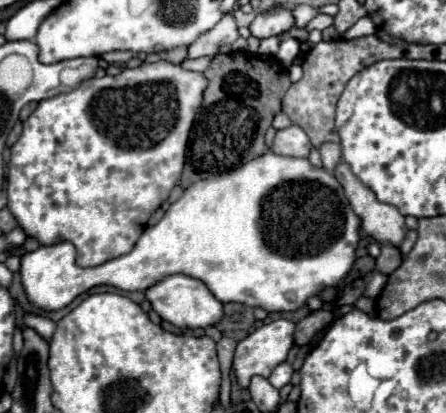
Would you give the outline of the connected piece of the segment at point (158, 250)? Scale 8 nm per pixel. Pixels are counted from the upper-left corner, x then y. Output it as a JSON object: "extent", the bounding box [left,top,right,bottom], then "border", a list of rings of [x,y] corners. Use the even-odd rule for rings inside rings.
{"extent":[20,152,360,312],"border":[[[266,152],[230,174],[206,178],[188,186],[180,200],[170,204],[164,218],[142,232],[130,254],[94,268],[76,266],[76,248],[70,242],[40,246],[22,256],[20,276],[28,300],[46,312],[68,306],[92,286],[108,284],[124,292],[146,290],[164,276],[186,274],[198,278],[220,302],[260,306],[266,312],[290,312],[306,304],[324,286],[336,286],[352,268],[360,240],[360,218],[352,212],[342,186],[324,168],[314,168],[306,158],[286,158]]]}

